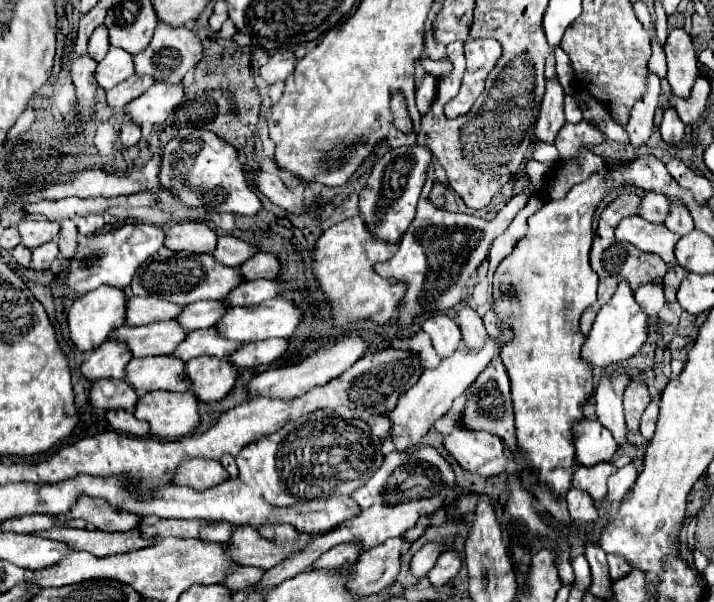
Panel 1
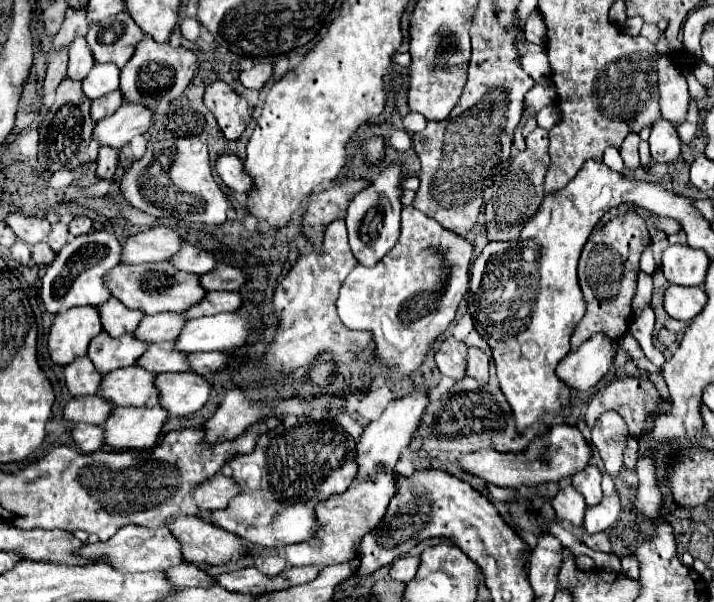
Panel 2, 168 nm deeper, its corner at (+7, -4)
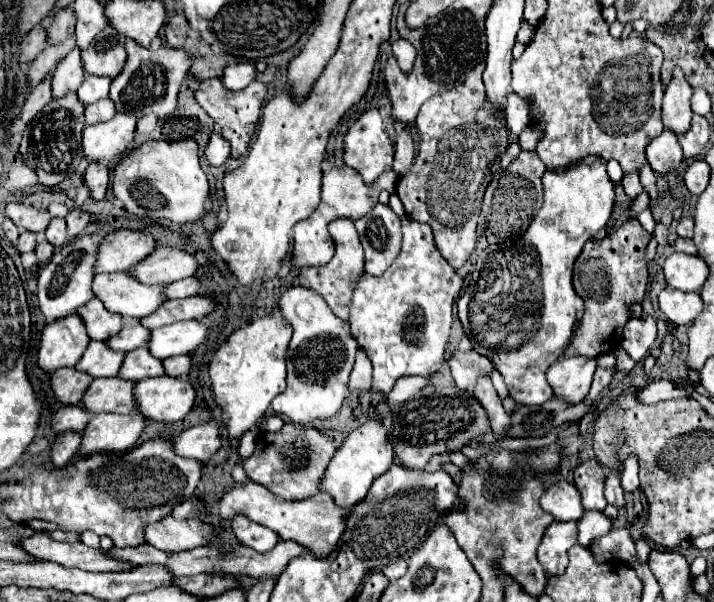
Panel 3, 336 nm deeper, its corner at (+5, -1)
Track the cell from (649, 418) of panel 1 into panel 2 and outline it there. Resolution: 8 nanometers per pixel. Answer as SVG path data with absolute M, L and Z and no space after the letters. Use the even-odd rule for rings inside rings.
M628 435L628 443L624 449L624 467L634 469L636 459L638 459L638 439L634 435Z

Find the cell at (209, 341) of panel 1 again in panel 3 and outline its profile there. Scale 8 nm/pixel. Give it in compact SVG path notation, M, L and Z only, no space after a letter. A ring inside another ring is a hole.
M146 348L132 350L124 356L118 376L122 380L132 380L132 382L138 382L144 378L154 378L154 376L164 376L162 360L154 358Z

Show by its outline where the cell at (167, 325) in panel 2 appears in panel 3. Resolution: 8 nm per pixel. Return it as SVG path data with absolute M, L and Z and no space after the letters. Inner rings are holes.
M124 320L122 324L122 330L108 338L106 344L116 350L116 352L130 352L130 350L136 350L136 348L144 348L150 340L150 330L146 330L144 326L140 326L138 320Z

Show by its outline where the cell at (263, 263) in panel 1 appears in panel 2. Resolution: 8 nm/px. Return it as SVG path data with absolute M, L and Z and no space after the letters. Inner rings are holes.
M220 263L212 273L202 275L202 287L206 291L238 291L248 281L248 273L240 267Z

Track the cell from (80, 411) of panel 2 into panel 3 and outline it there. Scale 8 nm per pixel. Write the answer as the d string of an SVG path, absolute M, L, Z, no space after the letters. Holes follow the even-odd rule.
M62 406L54 418L52 418L52 430L56 434L62 434L62 432L80 432L86 428L90 420L90 414L84 412L82 406Z

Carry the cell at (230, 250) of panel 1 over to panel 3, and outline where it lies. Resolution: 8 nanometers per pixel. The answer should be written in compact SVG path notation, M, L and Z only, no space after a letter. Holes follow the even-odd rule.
M158 248L140 264L132 266L128 274L144 284L172 284L176 280L194 276L196 258L180 248Z

